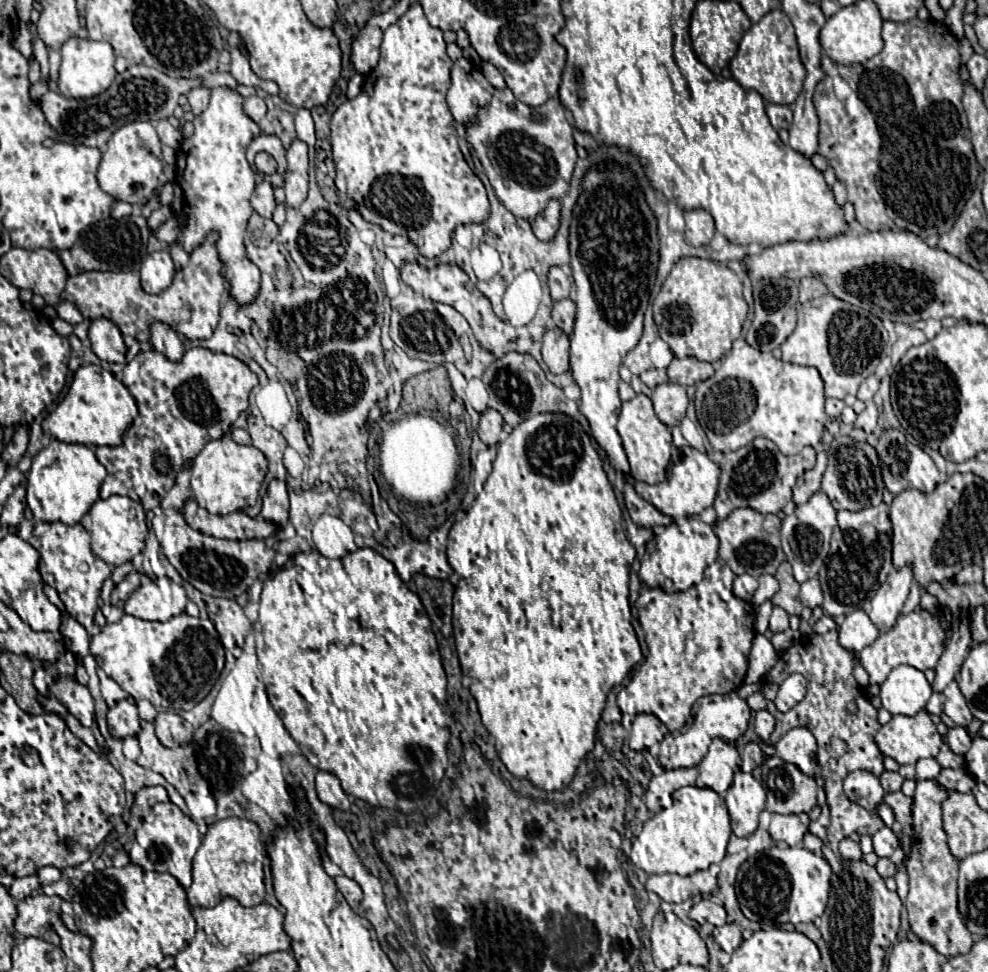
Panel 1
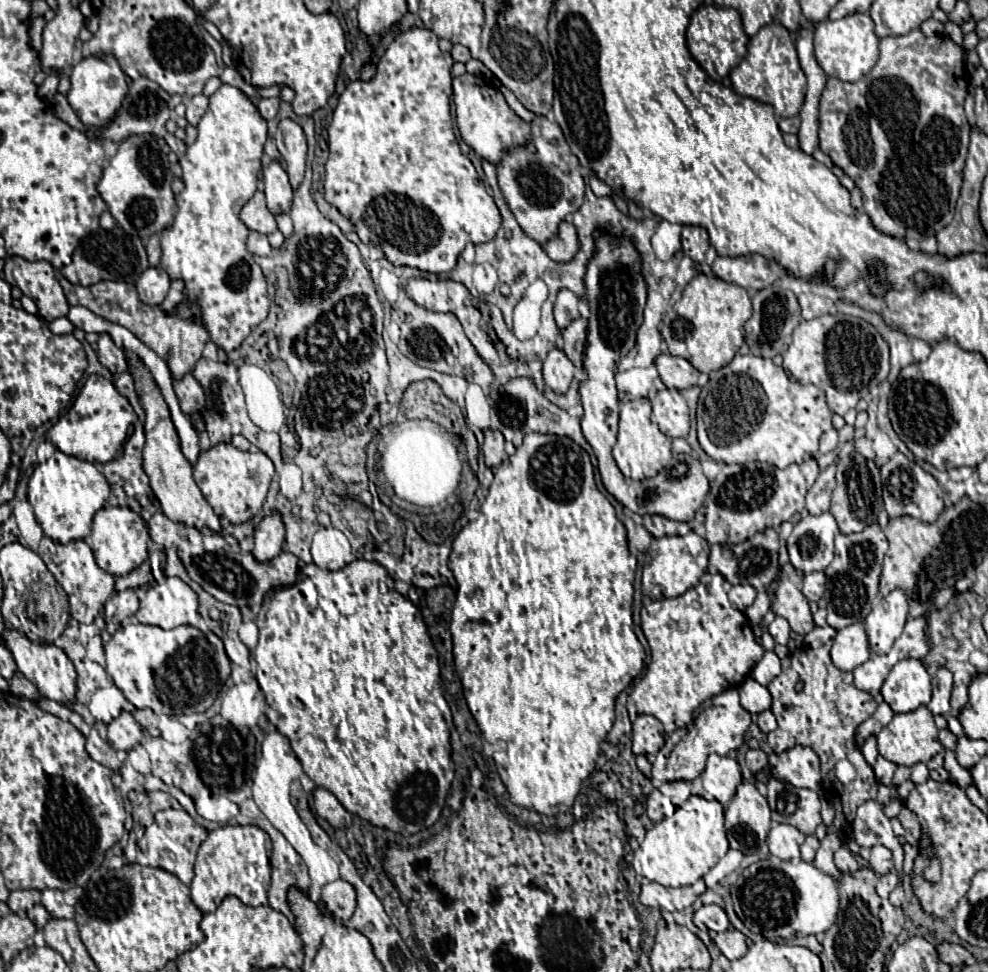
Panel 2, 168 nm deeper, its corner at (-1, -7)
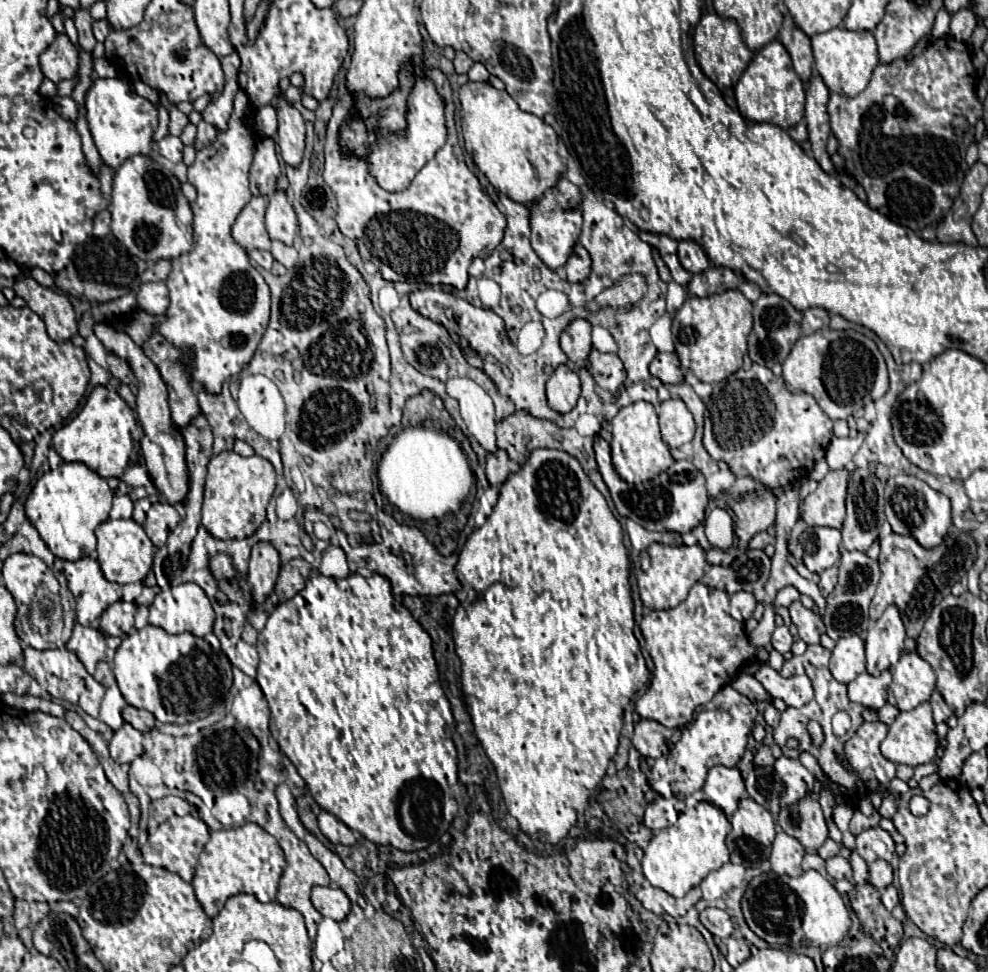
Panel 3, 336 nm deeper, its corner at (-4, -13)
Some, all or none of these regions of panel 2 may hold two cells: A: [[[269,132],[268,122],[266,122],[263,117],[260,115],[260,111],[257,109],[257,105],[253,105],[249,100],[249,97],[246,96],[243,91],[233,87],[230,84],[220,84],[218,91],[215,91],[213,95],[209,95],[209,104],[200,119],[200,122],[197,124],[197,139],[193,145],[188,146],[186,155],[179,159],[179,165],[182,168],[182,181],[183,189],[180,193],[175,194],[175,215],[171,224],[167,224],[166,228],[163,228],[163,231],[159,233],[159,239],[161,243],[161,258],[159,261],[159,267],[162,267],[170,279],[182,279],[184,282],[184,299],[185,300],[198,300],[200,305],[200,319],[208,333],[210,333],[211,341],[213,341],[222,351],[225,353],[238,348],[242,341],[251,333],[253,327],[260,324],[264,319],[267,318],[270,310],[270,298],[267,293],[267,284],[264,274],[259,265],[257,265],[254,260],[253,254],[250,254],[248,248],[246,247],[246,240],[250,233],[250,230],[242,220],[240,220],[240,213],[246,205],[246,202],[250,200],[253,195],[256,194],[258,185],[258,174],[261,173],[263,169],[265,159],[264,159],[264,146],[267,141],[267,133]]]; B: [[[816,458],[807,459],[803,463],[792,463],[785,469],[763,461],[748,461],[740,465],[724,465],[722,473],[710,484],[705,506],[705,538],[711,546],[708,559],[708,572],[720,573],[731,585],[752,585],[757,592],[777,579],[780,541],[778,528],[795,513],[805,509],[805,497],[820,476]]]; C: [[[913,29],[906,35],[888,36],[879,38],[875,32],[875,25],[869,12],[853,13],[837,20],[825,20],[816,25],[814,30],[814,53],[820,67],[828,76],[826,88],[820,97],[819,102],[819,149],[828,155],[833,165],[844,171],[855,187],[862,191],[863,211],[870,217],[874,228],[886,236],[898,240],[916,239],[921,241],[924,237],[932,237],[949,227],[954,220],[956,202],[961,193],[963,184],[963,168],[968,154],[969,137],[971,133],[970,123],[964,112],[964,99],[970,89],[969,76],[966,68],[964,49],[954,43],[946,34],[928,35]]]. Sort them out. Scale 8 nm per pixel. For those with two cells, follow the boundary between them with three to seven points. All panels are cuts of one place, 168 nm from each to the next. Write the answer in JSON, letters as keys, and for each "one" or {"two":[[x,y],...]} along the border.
{"A":"one","B":{"two":[[777,531],[769,527],[756,532],[740,542],[715,543],[711,546]]},"C":{"two":[[880,38],[878,59],[859,79],[847,81],[837,76],[828,76]]}}

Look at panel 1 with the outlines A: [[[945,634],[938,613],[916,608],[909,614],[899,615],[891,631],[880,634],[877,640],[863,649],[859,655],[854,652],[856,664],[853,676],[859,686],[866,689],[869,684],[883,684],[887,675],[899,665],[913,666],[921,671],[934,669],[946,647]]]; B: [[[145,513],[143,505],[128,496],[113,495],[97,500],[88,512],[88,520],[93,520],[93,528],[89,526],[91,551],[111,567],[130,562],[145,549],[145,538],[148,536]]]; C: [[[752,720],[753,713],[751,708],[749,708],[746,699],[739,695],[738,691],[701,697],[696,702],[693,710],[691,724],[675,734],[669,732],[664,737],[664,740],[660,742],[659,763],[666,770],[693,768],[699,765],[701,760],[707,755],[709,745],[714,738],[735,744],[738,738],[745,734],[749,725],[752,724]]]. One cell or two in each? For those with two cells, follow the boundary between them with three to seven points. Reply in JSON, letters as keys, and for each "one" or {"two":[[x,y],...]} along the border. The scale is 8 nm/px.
{"A":{"two":[[858,655],[859,662],[868,675],[870,683]]},"B":"one","C":"one"}

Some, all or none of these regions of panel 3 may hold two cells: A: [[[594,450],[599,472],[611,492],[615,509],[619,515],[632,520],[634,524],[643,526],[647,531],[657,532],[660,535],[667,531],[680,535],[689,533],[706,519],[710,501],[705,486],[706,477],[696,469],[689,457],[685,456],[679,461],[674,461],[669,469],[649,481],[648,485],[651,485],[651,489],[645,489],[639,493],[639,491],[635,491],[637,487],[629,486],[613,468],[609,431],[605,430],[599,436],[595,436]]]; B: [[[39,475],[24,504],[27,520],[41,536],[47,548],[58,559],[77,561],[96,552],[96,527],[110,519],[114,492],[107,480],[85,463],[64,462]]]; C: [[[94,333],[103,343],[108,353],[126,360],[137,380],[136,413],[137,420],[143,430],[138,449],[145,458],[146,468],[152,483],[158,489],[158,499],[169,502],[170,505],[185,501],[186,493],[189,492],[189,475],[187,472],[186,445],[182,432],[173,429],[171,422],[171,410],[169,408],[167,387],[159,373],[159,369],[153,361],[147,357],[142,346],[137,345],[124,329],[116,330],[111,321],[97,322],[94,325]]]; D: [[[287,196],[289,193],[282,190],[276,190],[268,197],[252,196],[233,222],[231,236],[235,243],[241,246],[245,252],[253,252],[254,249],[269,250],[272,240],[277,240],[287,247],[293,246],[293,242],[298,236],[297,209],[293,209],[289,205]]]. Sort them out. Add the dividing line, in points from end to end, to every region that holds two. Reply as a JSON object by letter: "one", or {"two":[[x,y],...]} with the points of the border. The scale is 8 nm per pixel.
{"A":"one","B":"one","C":"one","D":{"two":[[267,197],[263,223],[267,234],[272,239]]}}

